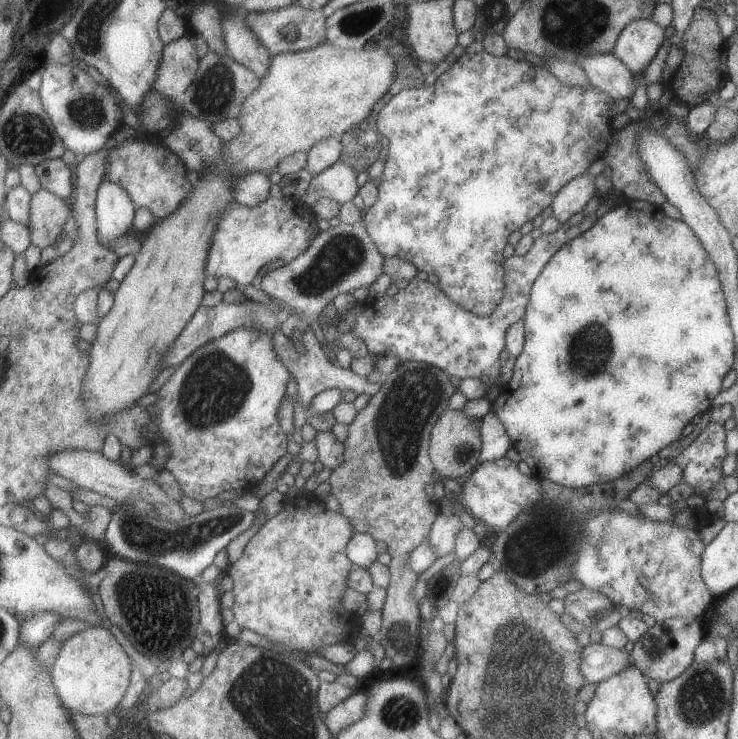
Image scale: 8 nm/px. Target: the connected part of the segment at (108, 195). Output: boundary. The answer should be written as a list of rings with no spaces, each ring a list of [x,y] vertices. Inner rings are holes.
[[[103,177],[96,193],[97,239],[101,245],[111,244],[133,226],[135,209],[129,192]]]

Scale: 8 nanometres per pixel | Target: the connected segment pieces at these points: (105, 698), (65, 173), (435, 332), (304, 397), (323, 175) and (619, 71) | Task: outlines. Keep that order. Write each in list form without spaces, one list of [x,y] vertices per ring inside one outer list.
[[[100,626],[90,627],[76,633],[63,642],[56,662],[50,667],[51,677],[61,703],[73,713],[85,715],[109,715],[118,710],[131,683],[134,661],[128,657],[114,634]]]
[[[50,159],[35,166],[35,171],[40,179],[41,186],[61,196],[70,199],[73,194],[72,184],[73,167],[67,165],[62,159]]]
[[[594,215],[587,216],[582,220],[582,222],[578,226],[568,226],[565,224],[561,224],[561,226],[556,230],[554,233],[551,233],[549,235],[542,235],[538,239],[534,241],[534,244],[532,245],[532,248],[523,255],[511,255],[509,258],[505,258],[503,262],[504,272],[505,272],[505,285],[504,285],[504,294],[501,298],[501,301],[497,304],[497,307],[495,308],[495,312],[492,313],[490,316],[483,317],[475,315],[474,313],[471,313],[470,311],[464,310],[459,305],[456,306],[454,300],[446,294],[446,292],[442,291],[439,285],[434,285],[430,283],[429,281],[422,281],[418,279],[417,277],[414,277],[410,284],[408,284],[405,288],[400,289],[399,292],[391,297],[390,295],[384,296],[382,298],[382,301],[377,304],[375,307],[366,306],[366,308],[363,308],[363,311],[357,316],[357,321],[354,324],[354,327],[351,330],[351,333],[353,335],[356,335],[357,337],[360,337],[368,347],[369,352],[372,355],[381,357],[386,356],[386,354],[395,354],[398,356],[400,361],[418,361],[418,362],[425,362],[426,364],[431,364],[433,367],[441,368],[443,371],[446,371],[450,376],[452,376],[452,379],[455,382],[458,382],[462,379],[472,377],[475,379],[480,379],[483,383],[487,383],[487,390],[486,398],[492,403],[495,402],[497,399],[497,396],[500,394],[502,386],[501,380],[499,379],[501,377],[501,368],[504,362],[500,361],[500,352],[504,350],[505,348],[505,338],[507,335],[507,330],[518,321],[522,321],[525,318],[525,312],[526,307],[530,298],[531,288],[534,284],[534,281],[536,280],[537,276],[540,276],[540,273],[542,272],[542,269],[548,264],[548,261],[558,252],[558,249],[561,249],[562,246],[566,243],[570,243],[573,238],[576,238],[579,234],[582,234],[586,229],[589,229],[594,222]]]
[[[310,327],[302,334],[302,341],[307,348],[305,355],[298,354],[290,340],[284,338],[284,344],[282,344],[282,342],[276,342],[276,338],[274,338],[274,346],[277,355],[289,368],[291,376],[296,379],[298,384],[298,402],[310,406],[311,400],[320,391],[325,391],[326,389],[340,389],[341,391],[352,390],[352,392],[357,392],[358,394],[366,393],[370,396],[374,396],[374,394],[380,390],[380,383],[371,383],[368,378],[359,376],[359,373],[356,374],[351,369],[343,369],[329,361],[328,356],[324,353],[318,339],[316,339],[316,335],[314,335],[314,331],[312,331]]]
[[[340,160],[313,176],[308,190],[301,200],[312,208],[321,198],[335,200],[340,204],[352,201],[359,193],[356,183],[358,173],[344,161]]]
[[[590,53],[579,60],[590,84],[608,93],[616,102],[634,95],[636,90],[633,72],[615,55],[607,53]]]

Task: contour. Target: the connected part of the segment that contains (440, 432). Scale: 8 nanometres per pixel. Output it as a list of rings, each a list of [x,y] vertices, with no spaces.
[[[448,409],[440,415],[432,427],[429,440],[429,457],[435,466],[437,478],[460,478],[464,474],[470,475],[480,463],[482,448],[481,436],[476,432],[471,419],[462,411]]]

